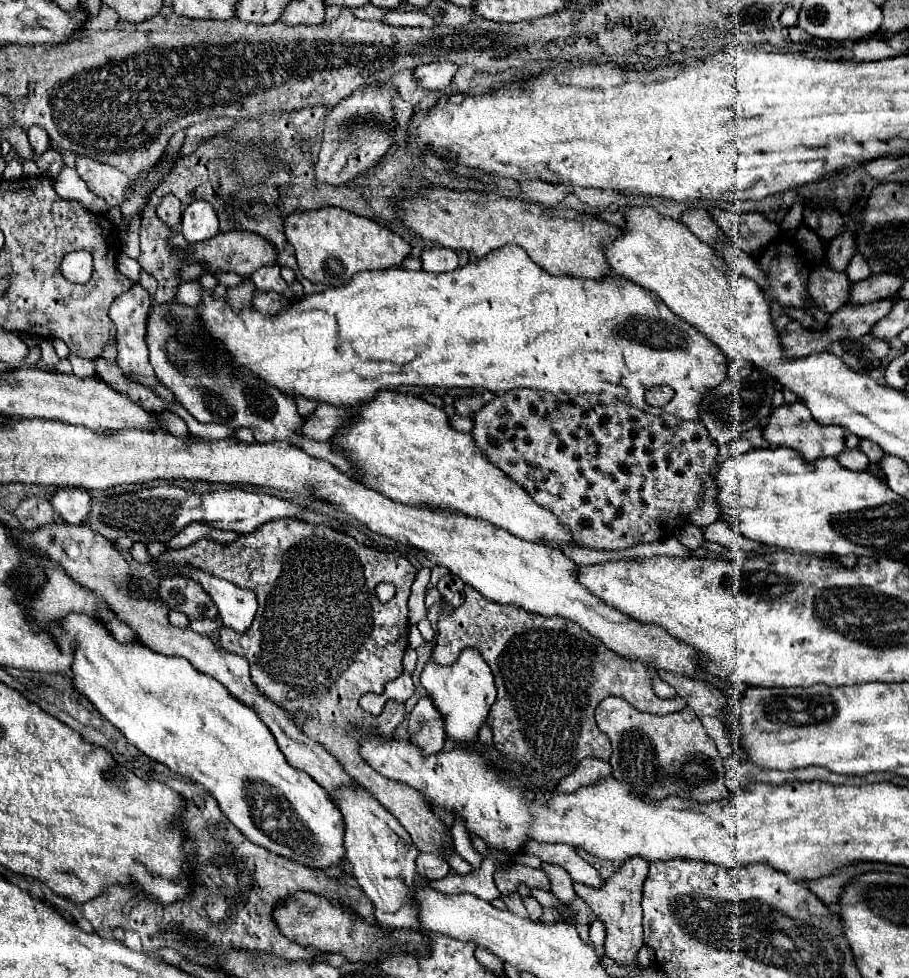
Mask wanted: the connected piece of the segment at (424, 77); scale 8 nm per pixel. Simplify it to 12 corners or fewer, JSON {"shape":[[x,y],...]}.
{"shape":[[452,62],[422,64],[414,70],[420,88],[442,90],[454,74]]}

